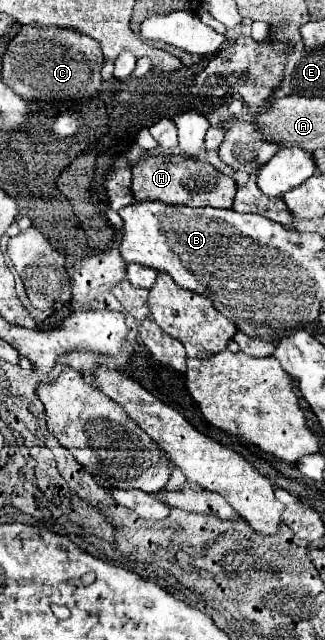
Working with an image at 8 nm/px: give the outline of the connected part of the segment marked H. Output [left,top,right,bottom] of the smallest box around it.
[133,153,237,209]

